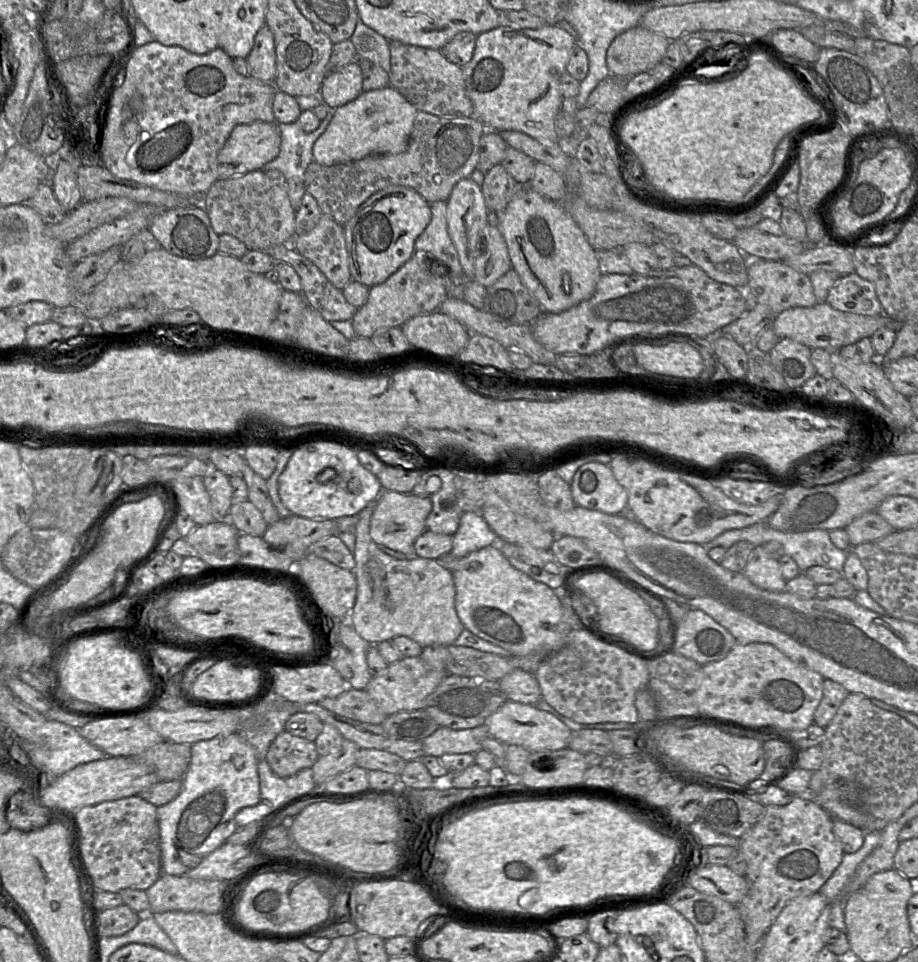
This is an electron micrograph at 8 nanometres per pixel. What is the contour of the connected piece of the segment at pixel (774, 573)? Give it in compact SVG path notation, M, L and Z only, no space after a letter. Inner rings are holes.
M763 545L754 546L742 573L761 589L771 592L785 591L787 581L782 575L779 561L770 557Z

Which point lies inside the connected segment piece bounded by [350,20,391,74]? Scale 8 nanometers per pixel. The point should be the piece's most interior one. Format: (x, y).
(370, 45)

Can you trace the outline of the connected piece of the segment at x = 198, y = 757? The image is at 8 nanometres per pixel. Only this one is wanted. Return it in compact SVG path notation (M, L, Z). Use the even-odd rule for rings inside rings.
M231 734L215 737L191 745L191 761L182 778L180 794L171 802L157 807L160 826L162 873L182 876L198 866L210 853L222 846L237 830L235 816L244 807L255 806L260 801L258 761L254 747L243 735Z

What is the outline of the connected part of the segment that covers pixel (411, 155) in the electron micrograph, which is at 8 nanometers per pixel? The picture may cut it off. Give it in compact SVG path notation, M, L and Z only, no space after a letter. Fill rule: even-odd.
M417 111L406 150L396 155L368 155L360 160L325 166L312 161L304 175L306 192L317 201L322 214L344 226L360 205L374 193L392 185L415 190L428 203L447 201L453 187L461 179L469 178L479 161L479 142L486 131L485 125L476 117L447 118Z

